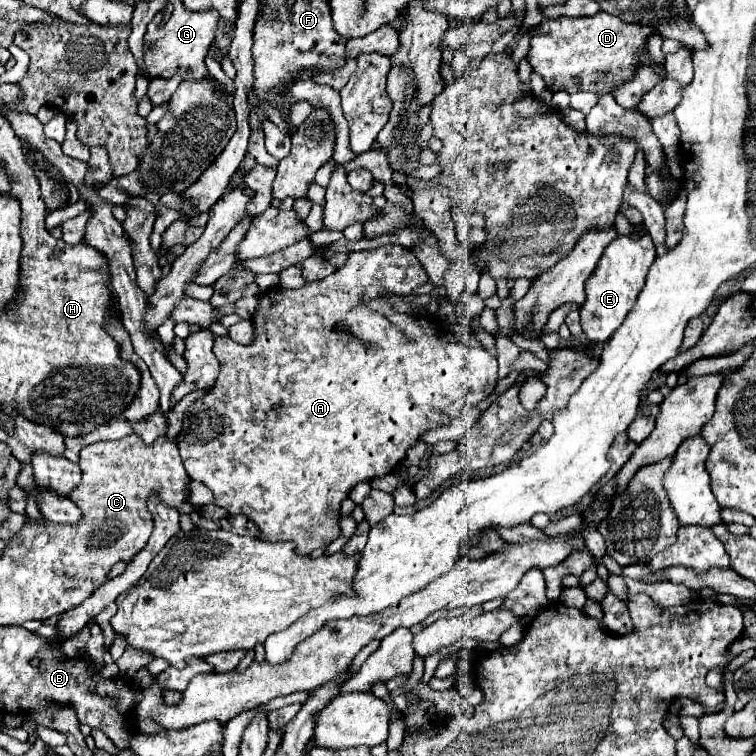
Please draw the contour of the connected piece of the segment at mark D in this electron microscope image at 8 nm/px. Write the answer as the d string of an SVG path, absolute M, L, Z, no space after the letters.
M597 12L595 16L585 18L545 18L541 24L529 30L531 48L527 52L527 60L535 74L545 80L547 90L557 92L595 92L609 94L613 90L613 82L621 78L629 78L633 70L639 66L637 50L645 48L645 38L653 34L649 26L627 24L617 16L607 12Z

